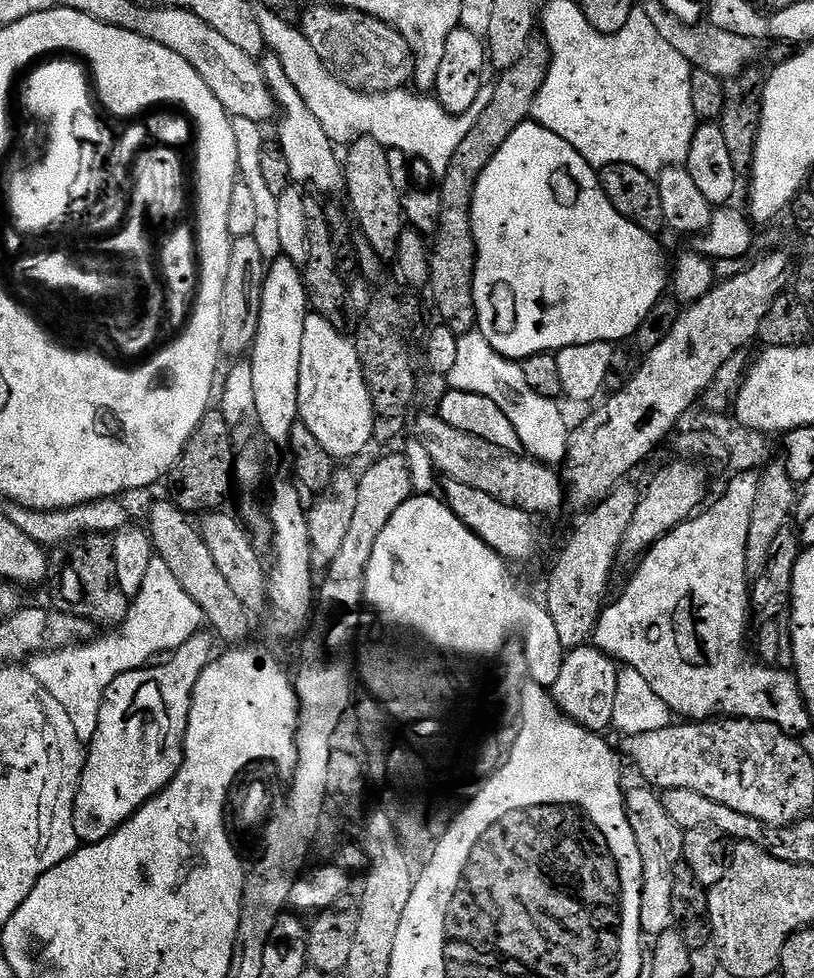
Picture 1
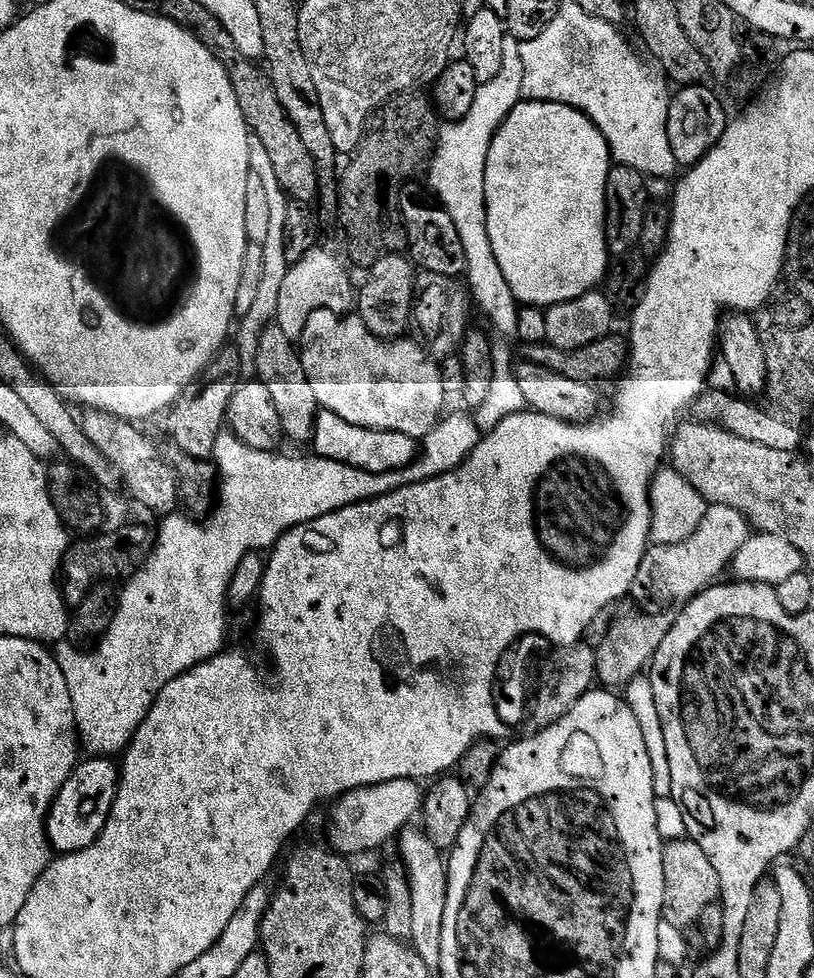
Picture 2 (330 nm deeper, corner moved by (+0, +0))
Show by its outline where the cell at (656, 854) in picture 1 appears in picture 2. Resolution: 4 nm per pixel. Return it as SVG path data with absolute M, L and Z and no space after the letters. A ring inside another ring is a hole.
M687 838L667 841L664 845L662 870L664 871L663 923L683 929L699 925L706 906L715 904L720 899L718 870L714 870L710 858L706 858L702 846Z

